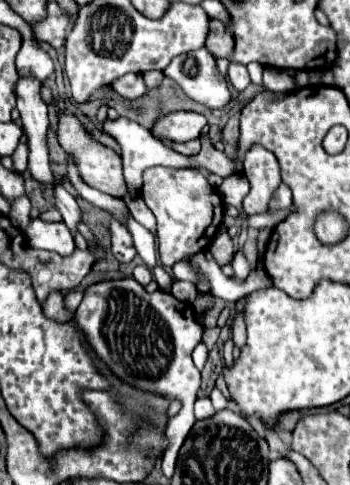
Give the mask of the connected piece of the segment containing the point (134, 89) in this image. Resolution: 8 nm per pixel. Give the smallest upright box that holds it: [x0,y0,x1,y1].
[112,74,146,100]

